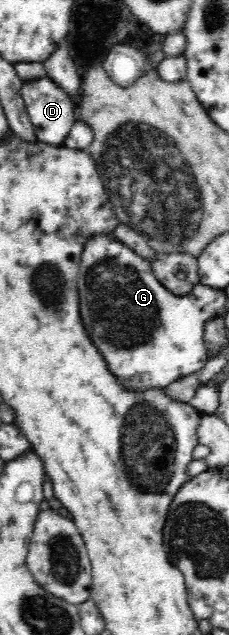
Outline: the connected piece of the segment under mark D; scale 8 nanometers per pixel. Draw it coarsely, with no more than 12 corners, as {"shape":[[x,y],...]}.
{"shape":[[48,75],[23,82],[36,139],[62,146],[77,99]]}

